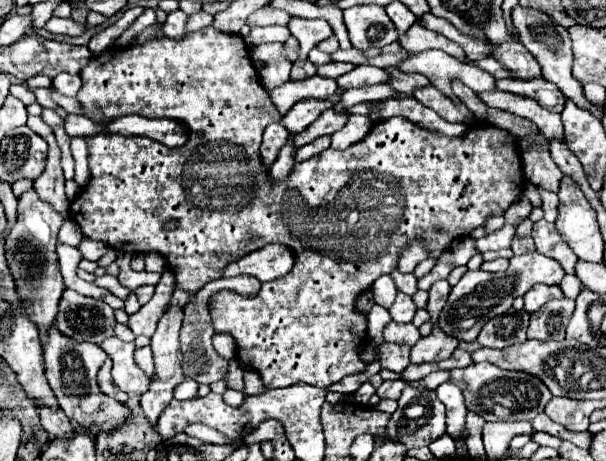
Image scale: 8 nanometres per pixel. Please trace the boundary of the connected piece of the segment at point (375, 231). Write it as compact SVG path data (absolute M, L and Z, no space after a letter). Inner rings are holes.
M205 27L201 31L189 33L181 41L171 41L167 37L155 37L155 39L147 39L145 43L139 43L139 45L103 51L101 55L95 55L89 61L89 65L85 65L81 69L81 81L83 81L83 87L79 89L77 99L85 107L87 117L91 117L95 123L113 121L121 113L139 113L139 115L151 117L151 119L167 117L167 119L183 123L189 129L187 143L183 147L175 147L175 149L161 145L153 139L149 139L149 143L135 143L135 137L121 137L121 135L101 135L101 139L105 139L105 143L103 141L99 143L99 135L87 139L91 181L87 183L87 187L81 189L81 193L75 197L75 201L69 207L69 217L81 227L85 237L105 241L105 245L109 245L115 251L125 251L125 253L157 251L157 253L161 253L169 263L169 271L173 271L173 275L177 279L177 287L181 287L189 293L197 293L205 283L219 279L221 269L227 263L237 261L243 255L259 249L259 245L281 243L281 245L289 247L289 251L293 253L295 267L291 269L291 273L287 273L281 279L263 283L261 291L255 297L243 297L237 293L227 293L225 297L213 295L213 301L209 305L215 333L229 333L235 339L237 361L245 369L257 371L267 389L287 387L287 385L293 385L299 381L327 389L329 385L341 381L345 375L363 371L367 365L359 359L359 347L367 343L367 333L365 333L367 331L367 319L365 319L365 315L357 315L357 311L353 307L357 295L363 293L365 289L369 289L377 277L391 273L397 267L397 259L399 259L401 251L409 245L409 241L413 241L413 239L427 241L427 247L431 249L431 257L437 259L443 253L443 249L447 249L447 245L451 243L453 237L469 235L475 227L481 227L487 221L487 217L491 217L491 215L503 215L507 211L507 207L513 201L517 201L517 197L523 191L523 169L521 169L521 157L519 157L519 149L517 149L517 137L513 137L511 133L497 129L489 123L477 123L469 129L469 133L465 133L461 137L445 137L445 135L427 131L427 129L423 129L423 127L419 127L419 125L415 125L403 117L391 117L391 119L375 123L363 141L359 141L357 145L351 145L345 151L335 151L329 147L321 155L315 155L307 161L295 163L291 175L285 181L277 183L277 189L273 189L273 181L269 181L269 171L265 169L265 165L261 161L259 147L261 147L261 135L263 135L265 127L271 121L279 121L281 115L277 113L275 105L271 103L269 93L259 83L259 75L257 75L257 69L253 67L253 61L251 61L251 55L247 51L245 41L239 35L221 33L213 27ZM167 219L179 219L179 227L175 231L163 231L163 221L167 221Z

